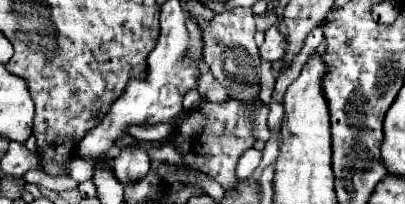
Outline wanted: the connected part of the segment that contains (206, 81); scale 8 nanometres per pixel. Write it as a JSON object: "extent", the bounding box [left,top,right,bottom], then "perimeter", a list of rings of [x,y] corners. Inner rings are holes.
{"extent":[198,71,230,103],"perimeter":[[[202,71],[202,75],[200,75],[198,93],[204,97],[204,101],[210,101],[210,103],[226,103],[226,101],[230,101],[228,91],[214,77],[210,77],[208,71]]]}

